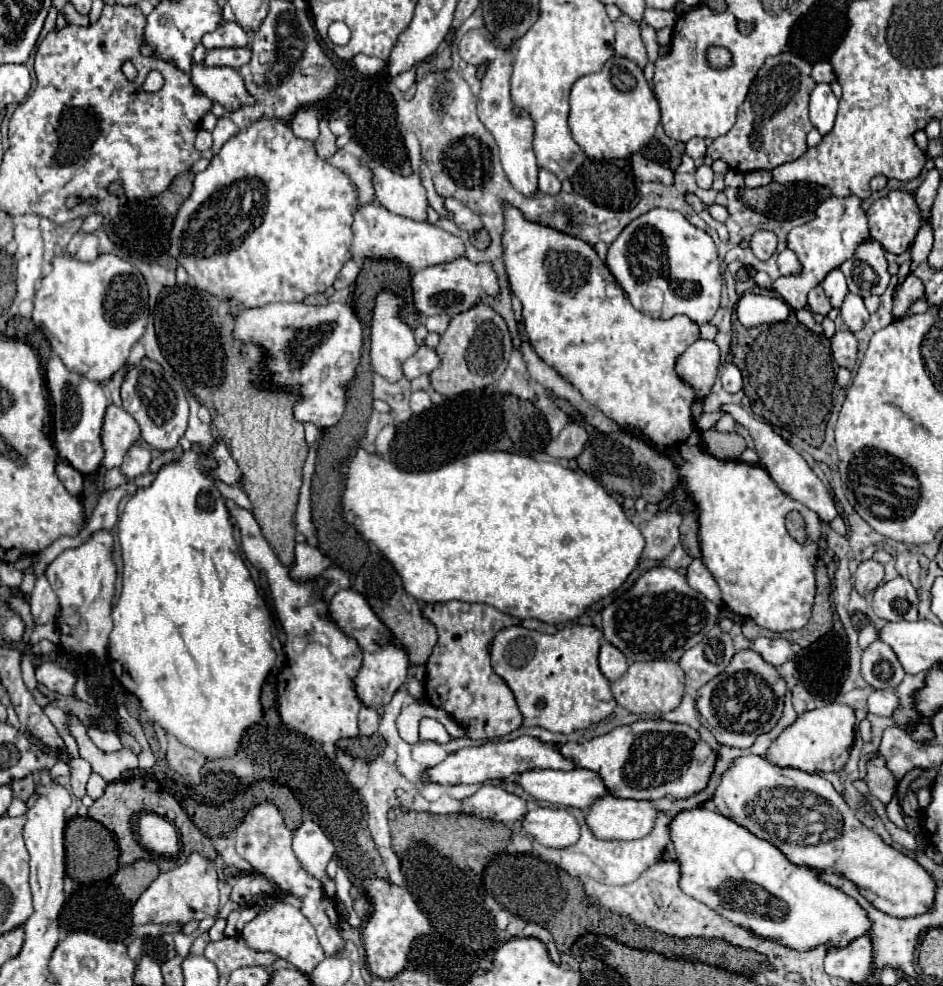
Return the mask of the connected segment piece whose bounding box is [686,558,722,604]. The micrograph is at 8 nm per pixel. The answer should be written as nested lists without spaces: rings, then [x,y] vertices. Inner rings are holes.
[[[694,558],[688,572],[686,572],[686,580],[692,588],[696,588],[698,592],[702,592],[710,602],[716,602],[716,604],[722,604],[720,600],[720,588],[716,584],[716,580],[712,578],[712,574],[708,572],[708,568],[698,560]]]

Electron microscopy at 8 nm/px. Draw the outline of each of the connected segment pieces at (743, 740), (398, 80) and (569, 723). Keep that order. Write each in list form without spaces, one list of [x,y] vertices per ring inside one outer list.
[[[740,650],[722,674],[698,690],[696,708],[718,744],[750,748],[758,734],[772,730],[778,722],[784,708],[784,692],[786,682],[772,664],[764,662],[764,658],[760,658],[754,650]]]
[[[412,68],[412,70],[408,70],[408,72],[404,72],[404,74],[396,76],[396,78],[392,78],[390,82],[396,84],[400,90],[408,90],[414,84],[414,74],[416,74],[416,68]]]
[[[572,624],[556,634],[540,634],[534,630],[528,630],[524,626],[510,626],[496,634],[492,642],[492,670],[508,684],[512,690],[518,708],[522,712],[522,726],[540,726],[550,732],[562,732],[570,734],[574,730],[588,728],[590,724],[600,722],[608,714],[612,714],[616,700],[610,692],[610,682],[602,676],[598,668],[598,650],[600,650],[602,630],[596,626],[584,626],[584,624]]]

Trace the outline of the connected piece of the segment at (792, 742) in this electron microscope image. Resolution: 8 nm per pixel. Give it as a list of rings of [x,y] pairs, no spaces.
[[[826,704],[800,714],[766,750],[766,760],[776,766],[790,766],[810,774],[842,770],[854,744],[854,710],[846,704]]]

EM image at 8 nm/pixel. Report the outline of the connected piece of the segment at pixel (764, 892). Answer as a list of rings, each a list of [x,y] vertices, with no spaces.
[[[692,808],[678,812],[668,828],[676,850],[676,862],[680,866],[680,890],[712,908],[716,914],[728,918],[732,924],[744,926],[746,930],[750,928],[750,932],[760,938],[774,940],[800,952],[822,944],[844,948],[854,938],[870,936],[872,920],[854,898],[844,894],[840,888],[822,882],[812,868],[792,864],[774,844],[754,836],[750,830],[742,828],[730,818],[706,808]]]

